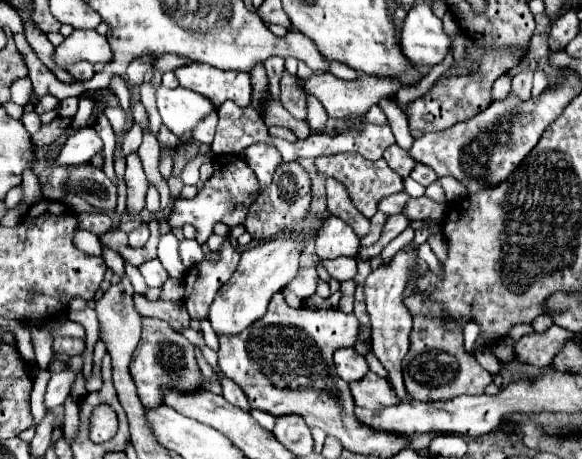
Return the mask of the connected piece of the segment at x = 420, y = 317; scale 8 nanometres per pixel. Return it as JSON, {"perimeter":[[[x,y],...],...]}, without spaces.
{"perimeter":[[[412,294],[404,302],[414,316],[414,326],[410,332],[410,350],[402,360],[402,374],[406,390],[414,396],[414,400],[428,402],[456,398],[462,394],[484,394],[484,388],[494,380],[494,376],[484,370],[474,356],[464,352],[458,324],[440,320],[440,306],[436,306],[436,302],[428,296]]]}

